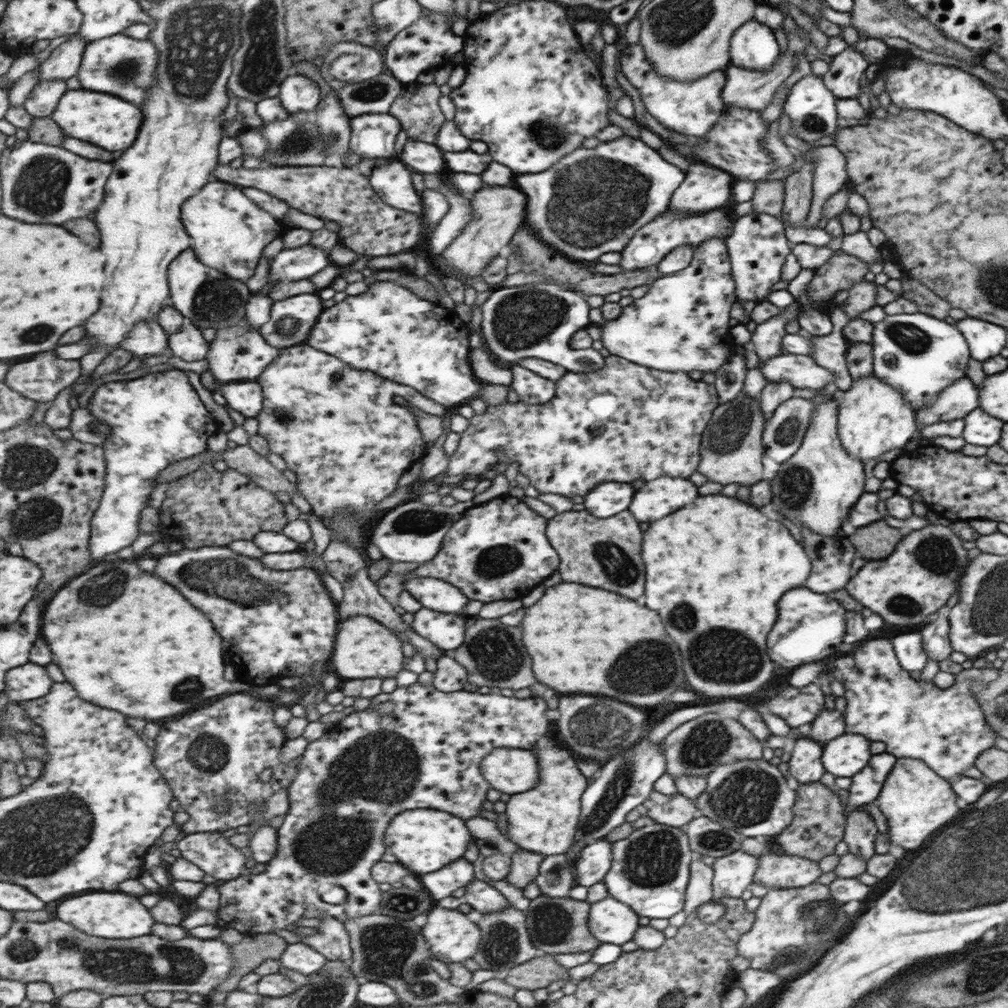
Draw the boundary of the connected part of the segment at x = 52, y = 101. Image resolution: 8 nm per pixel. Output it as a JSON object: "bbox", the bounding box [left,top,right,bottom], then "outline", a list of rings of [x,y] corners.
{"bbox":[24,80,69,119],"outline":[[[64,80],[41,81],[25,101],[24,107],[35,119],[47,118],[55,112],[59,100],[67,90],[69,88]]]}

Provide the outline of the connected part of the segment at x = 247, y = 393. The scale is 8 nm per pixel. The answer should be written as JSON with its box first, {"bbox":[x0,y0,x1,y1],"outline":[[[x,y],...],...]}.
{"bbox":[220,381,264,418],"outline":[[[241,381],[220,388],[229,407],[243,413],[246,418],[256,418],[264,407],[264,390],[258,381]]]}

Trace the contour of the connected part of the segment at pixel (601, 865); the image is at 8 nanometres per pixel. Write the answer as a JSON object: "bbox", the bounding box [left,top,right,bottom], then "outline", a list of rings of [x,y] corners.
{"bbox":[571,838,611,887],"outline":[[[599,838],[579,851],[578,858],[571,862],[575,885],[588,887],[602,882],[611,866],[611,847],[611,842]]]}

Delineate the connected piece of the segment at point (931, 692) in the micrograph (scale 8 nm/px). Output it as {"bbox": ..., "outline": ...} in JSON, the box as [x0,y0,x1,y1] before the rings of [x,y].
{"bbox":[842,638,998,780],"outline":[[[867,638],[855,650],[852,650],[854,667],[859,675],[855,681],[843,681],[845,707],[842,712],[844,732],[861,734],[871,742],[885,744],[885,752],[895,758],[921,759],[941,778],[954,780],[960,772],[973,766],[973,760],[983,750],[993,747],[998,736],[985,722],[985,716],[977,704],[975,696],[970,692],[970,684],[975,681],[983,688],[997,678],[998,670],[994,667],[973,668],[971,660],[966,659],[960,665],[962,670],[954,675],[953,684],[947,688],[937,688],[932,682],[916,681],[906,670],[903,670],[894,654],[893,644],[885,639]]]}

